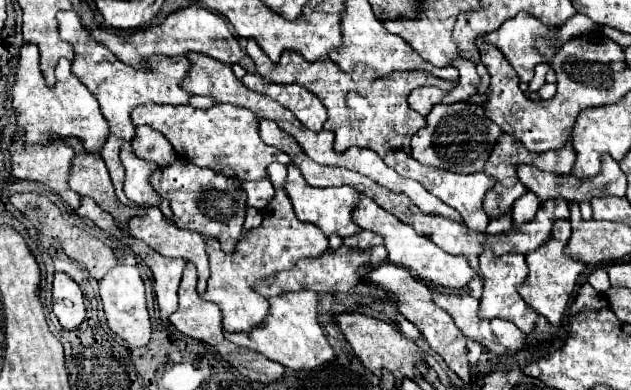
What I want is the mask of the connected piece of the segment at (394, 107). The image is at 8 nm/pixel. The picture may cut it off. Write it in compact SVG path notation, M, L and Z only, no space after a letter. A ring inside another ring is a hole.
M255 39L247 41L245 51L253 59L255 69L261 77L275 83L297 83L321 99L321 103L329 111L325 129L335 133L337 151L345 151L349 147L365 147L365 149L373 149L381 157L395 149L405 149L409 153L411 137L421 127L425 127L425 117L409 109L407 95L423 85L435 85L443 91L449 91L457 85L453 81L443 81L423 71L391 73L385 77L377 77L373 75L373 71L369 71L369 67L357 67L355 71L345 75L345 71L341 71L329 57L309 63L301 53L295 51L285 51L285 55L281 55L281 61L275 65L269 61L267 55L263 55Z

